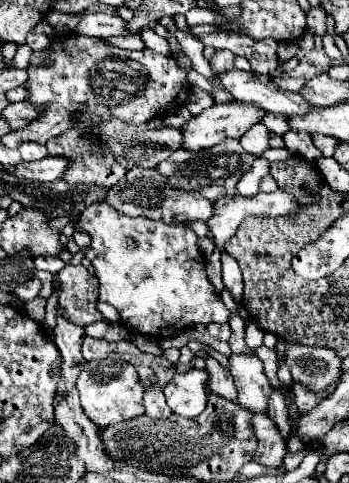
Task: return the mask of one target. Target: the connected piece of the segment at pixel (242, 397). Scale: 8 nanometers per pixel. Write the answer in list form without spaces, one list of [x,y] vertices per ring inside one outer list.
[[[231,355],[231,375],[237,385],[237,403],[251,413],[265,413],[267,401],[271,397],[269,379],[263,373],[263,363],[259,357],[251,355]]]

